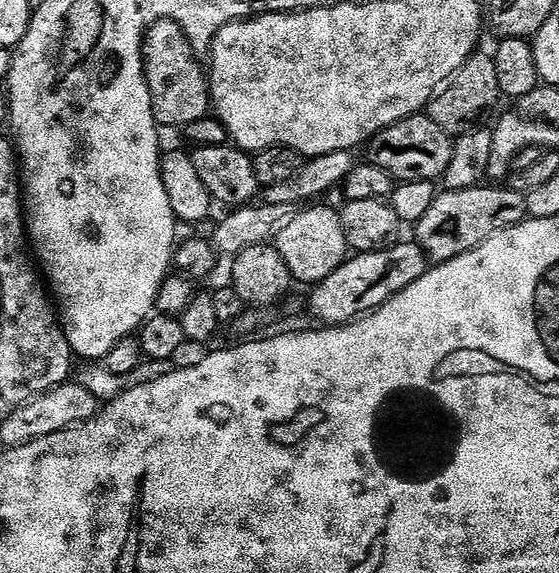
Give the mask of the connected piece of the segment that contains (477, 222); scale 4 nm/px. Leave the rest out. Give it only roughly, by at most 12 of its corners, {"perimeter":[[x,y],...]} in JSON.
{"perimeter":[[508,187],[438,192],[415,226],[430,262],[450,261],[526,220]]}

